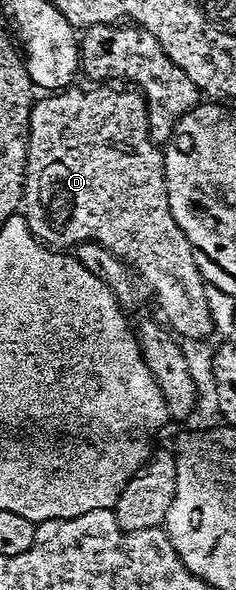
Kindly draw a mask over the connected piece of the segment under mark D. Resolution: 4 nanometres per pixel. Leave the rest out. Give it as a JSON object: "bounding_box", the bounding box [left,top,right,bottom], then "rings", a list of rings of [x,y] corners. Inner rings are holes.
{"bounding_box":[23,85,215,340],"rings":[[[70,85],[65,90],[46,94],[44,96],[46,99],[38,98],[33,105],[33,112],[29,118],[29,148],[25,162],[25,194],[23,196],[23,214],[31,233],[41,243],[54,249],[73,249],[77,244],[87,242],[103,245],[111,253],[118,255],[123,262],[129,264],[140,278],[141,275],[145,278],[146,283],[153,290],[154,297],[157,298],[158,305],[161,306],[162,313],[165,314],[166,320],[164,319],[164,322],[171,328],[174,336],[180,337],[182,340],[207,338],[215,331],[213,314],[209,304],[210,288],[199,273],[199,265],[195,265],[195,253],[191,241],[187,241],[183,229],[179,229],[175,217],[171,217],[171,205],[165,184],[165,157],[162,148],[154,143],[153,138],[149,136],[149,107],[145,104],[145,96],[136,89],[124,91],[121,88],[124,86],[121,85],[77,86]]]}

